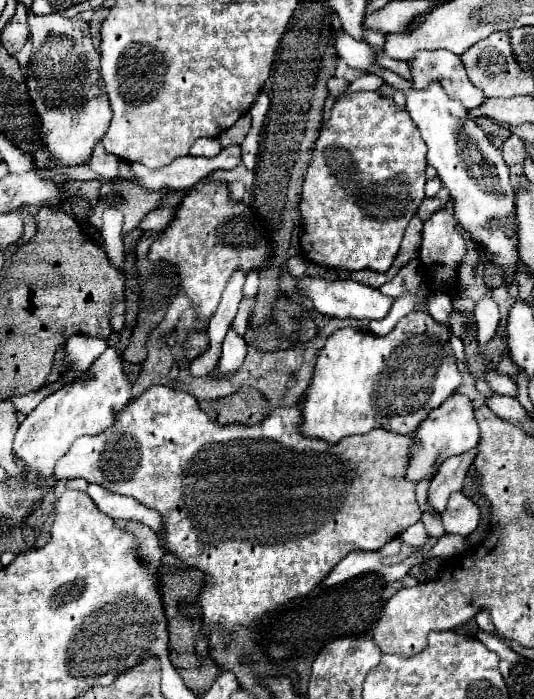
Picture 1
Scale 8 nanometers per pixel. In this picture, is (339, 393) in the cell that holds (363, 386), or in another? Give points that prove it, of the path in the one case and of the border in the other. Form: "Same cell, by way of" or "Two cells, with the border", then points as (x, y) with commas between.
Same cell, by way of (351, 387)

